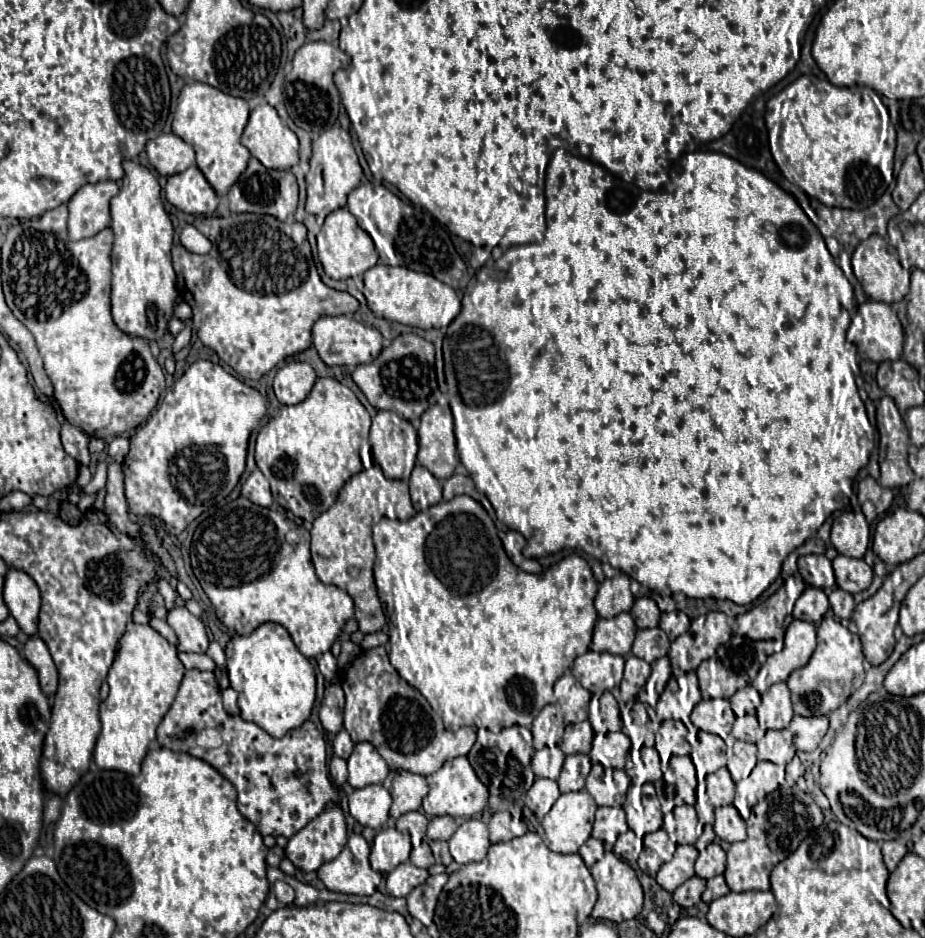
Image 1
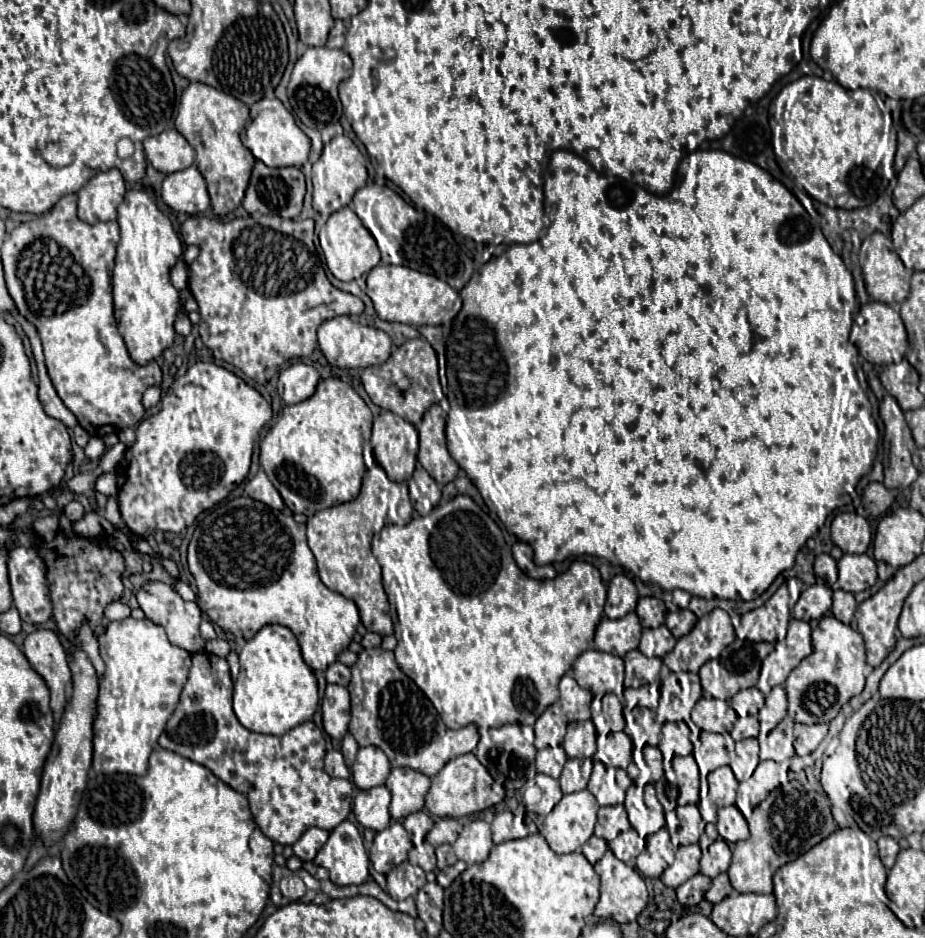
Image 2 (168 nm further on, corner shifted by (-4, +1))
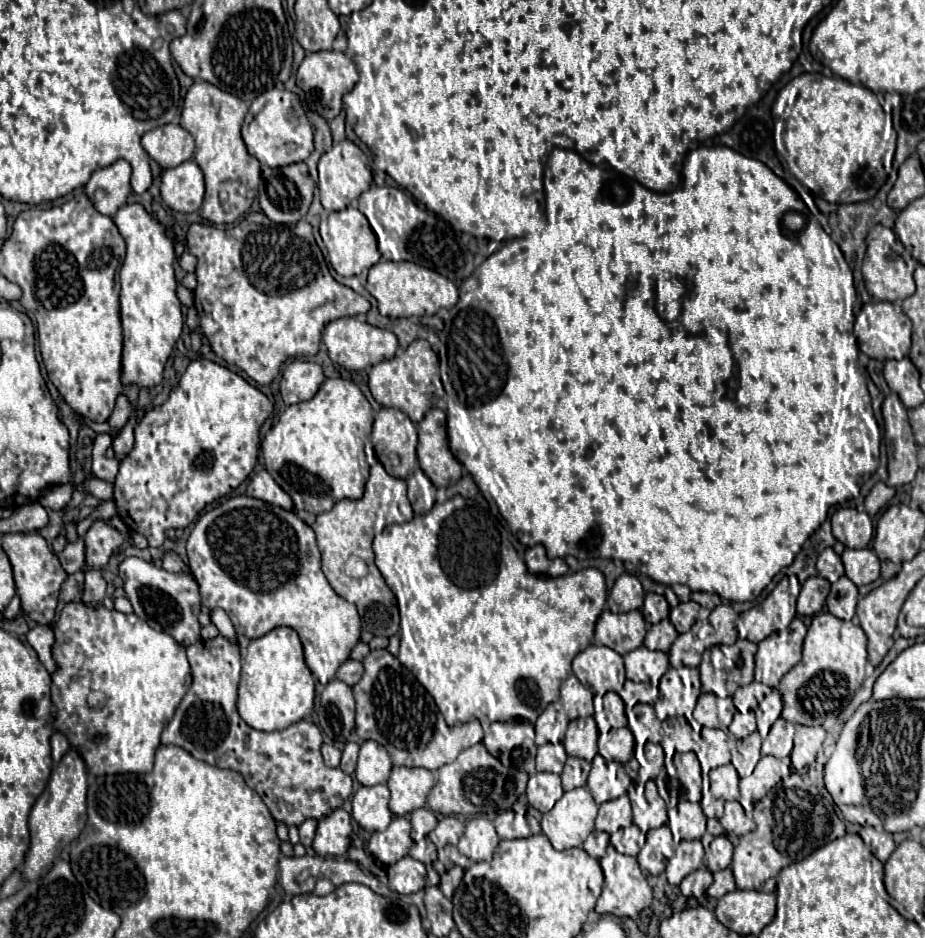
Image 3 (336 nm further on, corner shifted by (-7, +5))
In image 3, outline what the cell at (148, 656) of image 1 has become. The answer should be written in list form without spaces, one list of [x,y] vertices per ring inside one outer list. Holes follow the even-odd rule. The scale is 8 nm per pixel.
[[[82,602],[64,606],[54,634],[54,660],[58,662],[58,670],[52,674],[52,704],[58,710],[54,728],[66,734],[70,746],[82,754],[88,772],[94,776],[150,772],[154,752],[160,746],[160,732],[172,720],[176,706],[190,686],[186,648],[170,634],[148,626],[136,614],[122,614],[104,606],[94,610]]]

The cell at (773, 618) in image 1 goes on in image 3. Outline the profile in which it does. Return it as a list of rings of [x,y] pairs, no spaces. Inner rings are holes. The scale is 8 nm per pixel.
[[[795,575],[784,576],[760,606],[739,615],[738,638],[760,642],[772,632],[786,630],[796,616],[800,590],[801,584]]]

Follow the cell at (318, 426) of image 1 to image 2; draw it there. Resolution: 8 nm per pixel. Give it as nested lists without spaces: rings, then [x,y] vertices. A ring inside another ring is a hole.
[[[339,378],[321,380],[317,392],[309,400],[283,408],[277,424],[267,432],[267,436],[259,444],[261,448],[259,460],[265,474],[269,474],[269,480],[273,482],[273,486],[277,486],[281,498],[291,508],[291,512],[313,516],[319,510],[325,510],[335,504],[351,502],[359,496],[361,478],[365,470],[376,464],[373,452],[368,451],[371,449],[366,447],[363,451],[363,434],[361,434],[363,430],[372,428],[372,424],[373,414],[363,402],[363,398]]]

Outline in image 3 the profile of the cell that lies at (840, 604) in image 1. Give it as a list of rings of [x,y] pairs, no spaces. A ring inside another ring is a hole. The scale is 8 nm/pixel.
[[[842,576],[838,582],[832,584],[832,590],[826,598],[826,606],[830,614],[842,620],[852,620],[858,604],[858,588],[852,580]]]

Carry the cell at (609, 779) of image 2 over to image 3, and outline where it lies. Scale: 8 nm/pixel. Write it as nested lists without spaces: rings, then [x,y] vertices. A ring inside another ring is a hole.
[[[620,728],[612,729],[606,734],[600,733],[598,752],[592,760],[592,772],[588,776],[588,790],[592,792],[596,804],[625,795],[632,783],[623,764],[612,760],[612,756],[606,750],[606,744],[608,744],[608,748],[610,748],[610,742],[614,744],[616,730],[620,730]]]

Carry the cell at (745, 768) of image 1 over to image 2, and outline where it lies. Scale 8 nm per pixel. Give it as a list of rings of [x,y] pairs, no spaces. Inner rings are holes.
[[[745,738],[735,744],[735,758],[729,764],[737,780],[747,780],[759,764],[759,742],[757,738]]]

